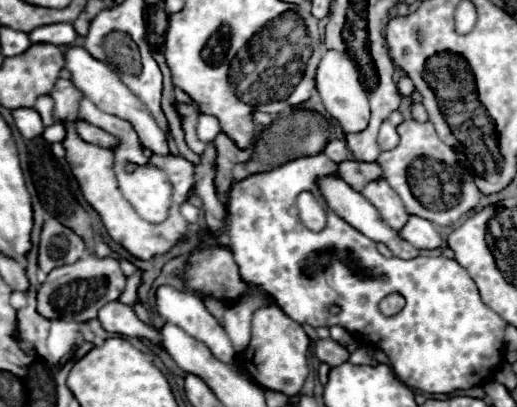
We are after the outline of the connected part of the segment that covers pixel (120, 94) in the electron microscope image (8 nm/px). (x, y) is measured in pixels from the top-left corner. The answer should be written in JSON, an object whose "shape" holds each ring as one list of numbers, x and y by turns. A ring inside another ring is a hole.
{"shape":[[71,46,67,52,65,52,65,66,67,70,73,74,71,76,71,82,83,92,85,98,89,98,99,110,107,112,107,114,113,114,113,116,119,116,127,122,131,122,131,126,135,126,135,132,139,134,139,142,149,148,151,152,155,154,169,154,169,148,167,148,167,140,165,140,165,134,163,130,159,128,159,124,155,122,155,118,151,118,149,110,143,106,143,102,139,102,139,98,135,98,135,94,121,82,119,74,107,66,105,62,99,62,95,60,85,48,79,48,79,46]]}

